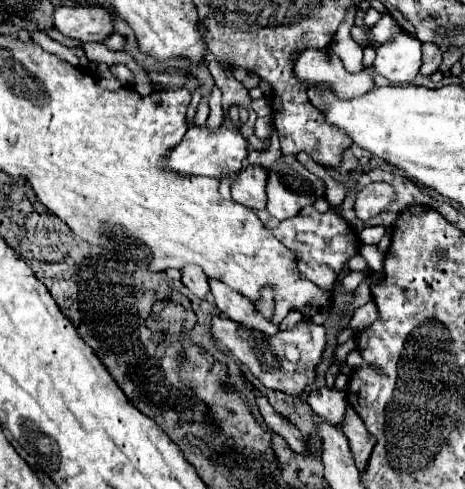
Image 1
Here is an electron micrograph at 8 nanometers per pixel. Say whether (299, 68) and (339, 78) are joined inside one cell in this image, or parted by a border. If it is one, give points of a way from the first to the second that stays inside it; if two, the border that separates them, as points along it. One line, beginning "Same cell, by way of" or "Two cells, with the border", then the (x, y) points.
Same cell, by way of (319, 69)

